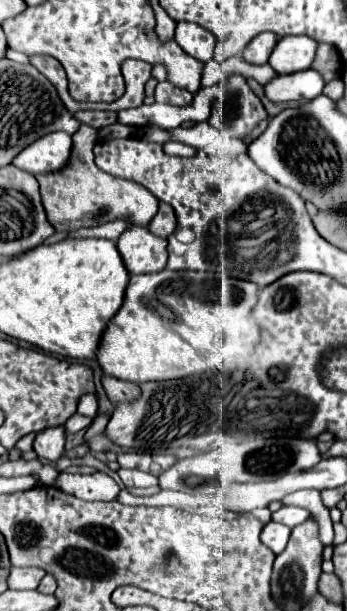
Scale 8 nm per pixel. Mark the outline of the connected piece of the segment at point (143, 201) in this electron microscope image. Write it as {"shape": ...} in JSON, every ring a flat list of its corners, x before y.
{"shape":[[81,124,79,132,73,134,73,150,69,164,61,172,37,176,47,220,57,232,75,232,79,228,91,228,113,220,127,220,135,226,147,226,157,214,159,200,145,186,131,180,115,178,95,166,93,144,97,142,97,134,97,128]]}

